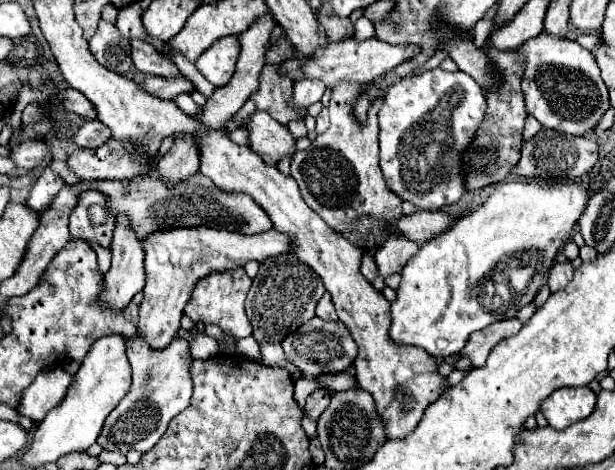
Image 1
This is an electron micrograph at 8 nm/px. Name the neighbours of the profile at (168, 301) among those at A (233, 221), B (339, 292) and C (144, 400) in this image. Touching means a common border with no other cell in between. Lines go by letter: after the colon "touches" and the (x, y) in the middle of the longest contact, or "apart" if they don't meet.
A: touches (208, 226)
B: touches (287, 237)
C: touches (151, 347)

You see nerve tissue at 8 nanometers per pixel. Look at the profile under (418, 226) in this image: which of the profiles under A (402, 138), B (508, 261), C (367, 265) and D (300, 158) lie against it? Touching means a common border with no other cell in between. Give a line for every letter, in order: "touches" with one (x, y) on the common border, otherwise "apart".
A: touches (430, 209)
B: touches (439, 234)
C: apart
D: touches (397, 222)

